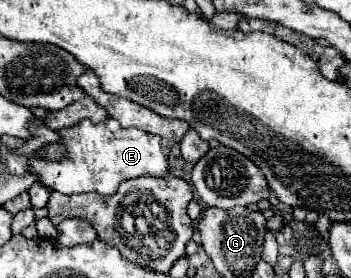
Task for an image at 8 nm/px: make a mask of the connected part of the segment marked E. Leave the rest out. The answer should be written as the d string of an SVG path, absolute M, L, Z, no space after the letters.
M105 119L103 123L81 121L75 127L61 129L61 143L65 143L69 157L65 161L45 161L31 159L31 171L39 175L39 181L59 193L87 193L95 191L101 195L113 195L121 181L133 177L165 177L169 175L169 159L163 151L159 137L141 131L125 129L115 119Z

